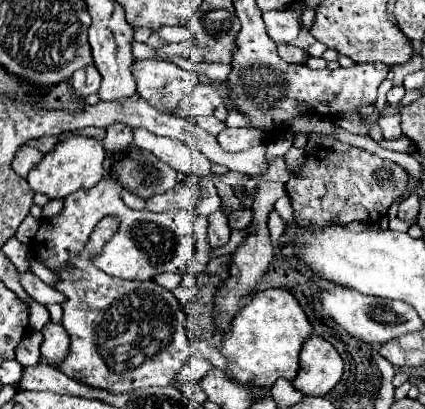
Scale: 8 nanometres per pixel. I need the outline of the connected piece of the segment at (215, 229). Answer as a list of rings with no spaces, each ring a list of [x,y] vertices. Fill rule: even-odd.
[[[219,210],[209,216],[209,232],[207,232],[207,242],[211,248],[221,248],[229,242],[231,228],[227,224],[227,216]]]

